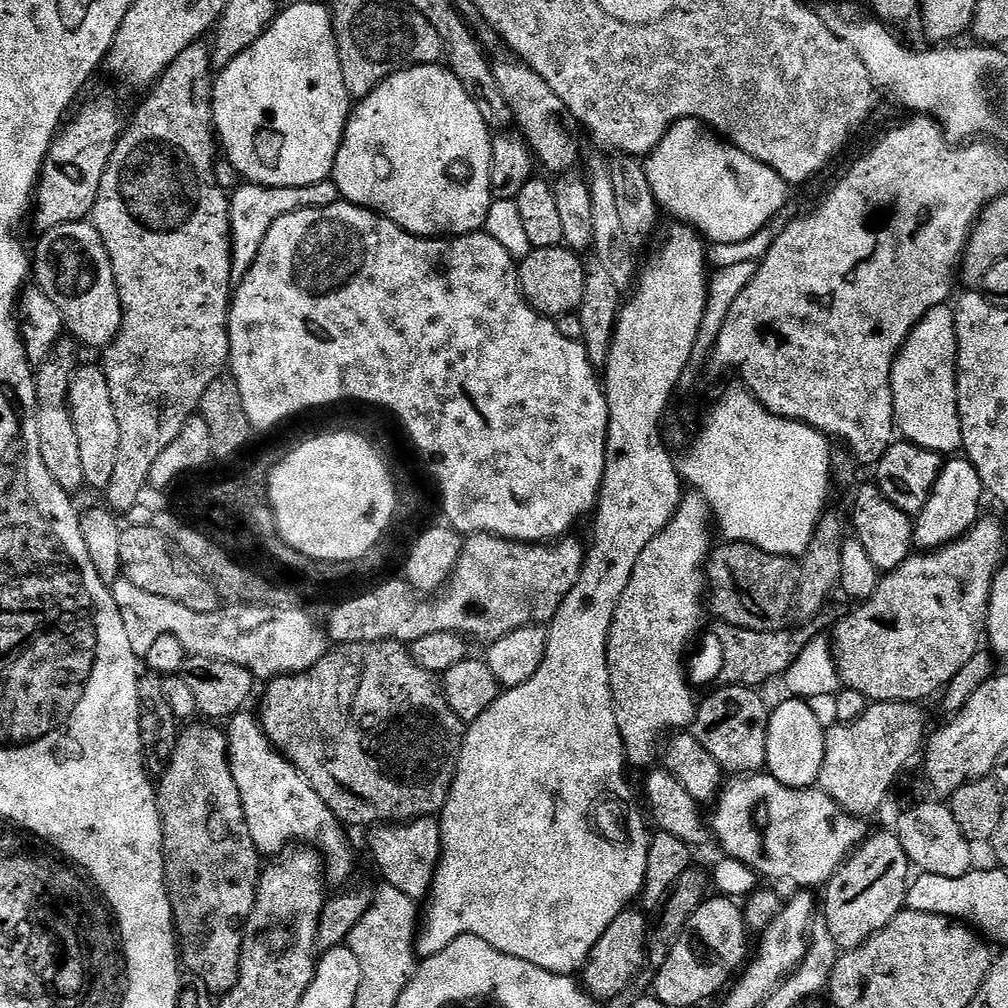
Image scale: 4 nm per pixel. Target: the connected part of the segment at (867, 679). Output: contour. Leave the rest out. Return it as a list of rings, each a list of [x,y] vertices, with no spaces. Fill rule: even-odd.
[[[985,515],[977,520],[976,525],[966,533],[959,536],[953,544],[948,544],[944,548],[925,551],[923,554],[913,554],[908,557],[902,566],[895,568],[893,572],[887,573],[881,579],[878,590],[869,600],[857,603],[856,608],[847,613],[830,632],[830,643],[832,646],[832,657],[836,663],[836,669],[840,675],[841,685],[845,689],[857,691],[862,694],[868,702],[879,702],[882,700],[907,700],[909,702],[924,702],[927,696],[932,696],[946,689],[951,679],[958,674],[958,670],[966,665],[966,662],[973,658],[976,652],[981,651],[982,641],[986,636],[986,625],[988,622],[988,603],[992,593],[992,583],[997,572],[1000,571],[1001,564],[1005,563],[1004,556],[1004,528],[994,517]]]

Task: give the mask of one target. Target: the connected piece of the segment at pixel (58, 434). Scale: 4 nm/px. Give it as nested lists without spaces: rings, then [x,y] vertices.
[[[71,338],[57,340],[54,350],[35,369],[36,378],[36,421],[38,422],[38,442],[42,462],[46,462],[46,470],[70,494],[76,494],[79,488],[85,487],[82,474],[82,449],[78,447],[78,430],[74,426],[72,411],[68,405],[70,382],[81,363],[76,353],[77,341]]]

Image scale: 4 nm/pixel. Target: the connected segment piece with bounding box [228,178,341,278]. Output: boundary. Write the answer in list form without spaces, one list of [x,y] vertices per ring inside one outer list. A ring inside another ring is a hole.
[[[329,178],[322,182],[314,182],[310,186],[278,186],[268,188],[265,184],[251,182],[241,183],[231,193],[228,206],[228,217],[232,227],[232,274],[242,278],[254,266],[254,258],[258,258],[258,250],[262,250],[262,242],[274,222],[291,212],[325,208],[341,203],[340,191],[335,180]]]

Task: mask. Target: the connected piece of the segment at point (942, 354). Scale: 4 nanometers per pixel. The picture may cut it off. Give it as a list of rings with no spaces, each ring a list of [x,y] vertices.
[[[939,304],[914,326],[892,367],[894,422],[897,433],[907,443],[941,454],[956,454],[963,449],[956,385],[957,358],[956,310],[948,304]]]

